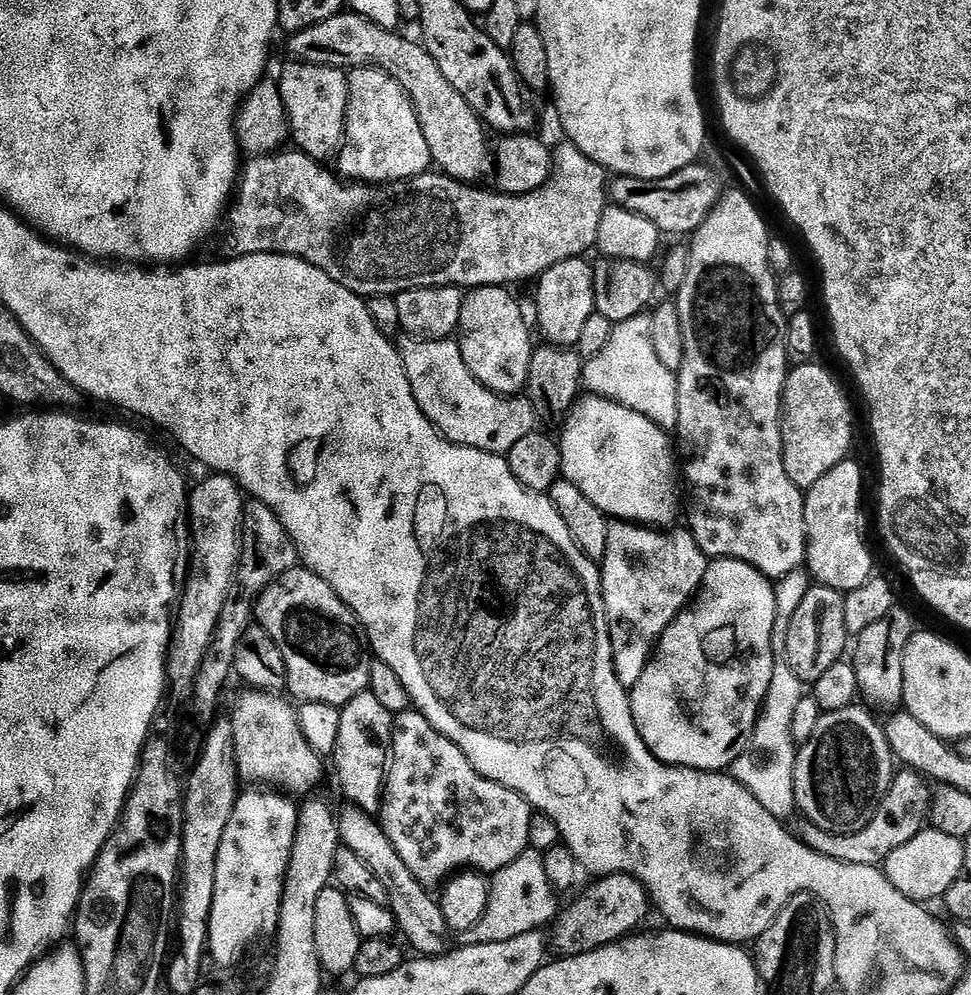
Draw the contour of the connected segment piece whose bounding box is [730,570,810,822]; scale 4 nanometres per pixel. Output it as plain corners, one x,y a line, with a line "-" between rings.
797,570
790,572
778,580
776,590
776,621
772,635
772,649
777,660
774,666
774,678
770,690
764,699
764,706
760,709
760,717
752,735
752,743
740,757
732,763
730,775
740,783
743,788
750,790
770,814
774,814
781,822
787,821
787,816
797,811
798,785
796,783
796,757
798,745
792,736
794,726
794,710
798,702
806,695
806,686
790,670
786,660
786,630
790,630
790,618
798,610
802,598
806,598
810,587
810,576
807,571

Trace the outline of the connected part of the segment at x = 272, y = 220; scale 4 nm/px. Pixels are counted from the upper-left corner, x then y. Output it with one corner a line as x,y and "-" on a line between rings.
561,142
558,146
555,145
552,154
552,172
548,175
548,181
538,190
527,192
521,196
506,196
496,190
483,192
482,189
476,188
480,186
473,186
468,182
451,180
450,177
443,174
435,174
436,176
432,176
433,174
415,176
415,178
410,181
396,182
391,186
369,186
364,182
347,186
343,181
337,179
335,175
332,177
331,174
324,169
327,167
325,167
321,161
312,160
299,150
288,151
289,150
284,150
279,154
271,156
257,156
249,159
247,163
243,165
242,181
238,186
238,200
240,196
240,205
238,205
237,208
235,205
230,212
230,220
232,216
233,246
237,248
237,253
239,253
240,256
273,252
274,254
282,254
283,256
302,258
306,262
310,262
310,266
318,266
318,270
330,274
330,278
334,278
334,282
346,286
346,290
350,290
354,294
365,298
374,296
395,297
403,292
418,290
419,288
458,288
461,290
471,290
474,288
491,288
493,286
513,286
512,284
520,284
523,280
529,280
529,282
535,281
543,272
550,270
550,266
558,266
558,262
566,262
567,260
575,260
583,257
585,254
588,254
584,252
593,251
593,249
596,248
599,223
601,222
605,208
608,206
607,169
598,166
598,162
586,158
586,154
582,154
582,150
578,150
578,146
567,142

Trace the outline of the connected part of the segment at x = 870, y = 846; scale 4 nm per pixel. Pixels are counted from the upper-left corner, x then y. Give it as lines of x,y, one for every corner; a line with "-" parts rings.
897,771
892,781
892,789
889,790
888,797
880,803
880,810
870,822
870,826
866,826
858,834
834,834
804,822
798,829
800,840
804,844
809,844
818,854
834,858
838,862
854,866
883,865
884,861
890,858
890,854
898,850
898,846
906,846
910,838
924,831
930,816
930,788
927,786
929,787
925,777
919,772

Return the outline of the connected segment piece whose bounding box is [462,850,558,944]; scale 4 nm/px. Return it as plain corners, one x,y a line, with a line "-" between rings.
529,850
523,852
510,866
495,873
490,880
488,911
482,914
476,927
463,933
463,943
506,942
510,938
518,938
527,932
535,932
551,925
558,915
558,893
552,889
552,883
545,872
543,855
535,850

